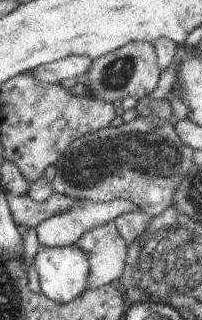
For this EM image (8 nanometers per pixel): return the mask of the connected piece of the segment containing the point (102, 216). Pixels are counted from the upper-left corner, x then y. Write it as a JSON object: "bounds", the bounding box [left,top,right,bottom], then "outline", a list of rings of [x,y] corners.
{"bounds":[35,200,140,248],"outline":[[[125,200],[82,202],[83,205],[78,204],[73,209],[35,226],[40,245],[45,248],[74,245],[87,230],[113,222],[121,214],[140,210],[139,206]]]}

